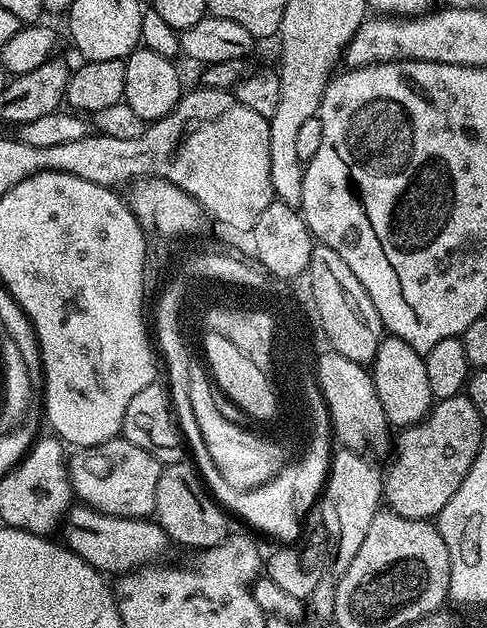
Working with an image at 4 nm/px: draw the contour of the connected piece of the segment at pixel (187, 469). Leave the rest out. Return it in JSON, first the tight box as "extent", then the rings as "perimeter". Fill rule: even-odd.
{"extent":[153,461,229,552],"perimeter":[[[190,461],[173,462],[160,469],[153,518],[174,545],[192,546],[192,551],[198,552],[221,544],[229,537],[226,517],[223,506],[212,497]]]}

